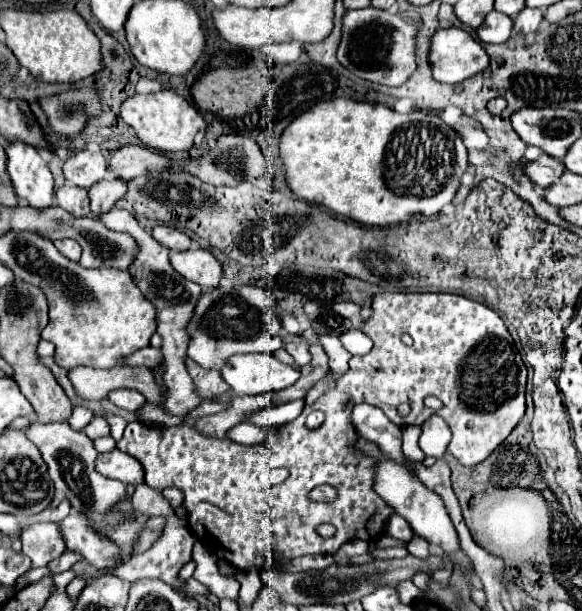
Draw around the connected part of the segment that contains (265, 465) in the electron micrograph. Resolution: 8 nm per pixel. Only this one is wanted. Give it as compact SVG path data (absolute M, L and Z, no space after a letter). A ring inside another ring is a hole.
M380 292L372 296L372 316L360 328L366 336L372 338L372 352L366 356L352 356L348 370L340 378L332 378L328 370L326 378L316 382L312 390L308 390L304 402L304 412L278 428L278 432L270 434L266 442L244 446L236 444L228 438L206 438L192 428L192 424L180 426L152 426L146 422L130 422L124 430L122 440L118 442L118 450L134 456L146 472L146 484L154 490L164 490L174 486L184 494L184 508L190 516L190 530L194 536L204 542L218 558L226 560L238 570L248 570L256 566L256 558L280 552L290 560L306 554L334 554L344 542L352 538L372 540L384 532L384 526L396 510L388 506L374 492L374 474L376 460L360 454L354 444L358 438L356 428L352 426L352 406L368 402L378 406L390 422L396 426L422 426L432 414L444 418L448 428L452 430L450 454L458 458L464 466L476 466L492 450L514 430L526 410L524 392L526 392L526 366L522 356L504 324L500 314L486 304L470 300L460 294L424 294L424 292ZM402 334L412 334L414 344L404 346ZM434 394L442 400L442 408L438 412L424 406L424 398ZM312 410L322 410L326 414L324 426L318 430L308 430L304 426L306 416ZM272 468L288 468L290 476L286 482L264 488L260 482L260 474ZM332 484L338 490L338 498L332 502L314 502L308 498L308 492L316 486ZM320 522L330 522L336 528L332 538L322 538L316 534L316 526Z

